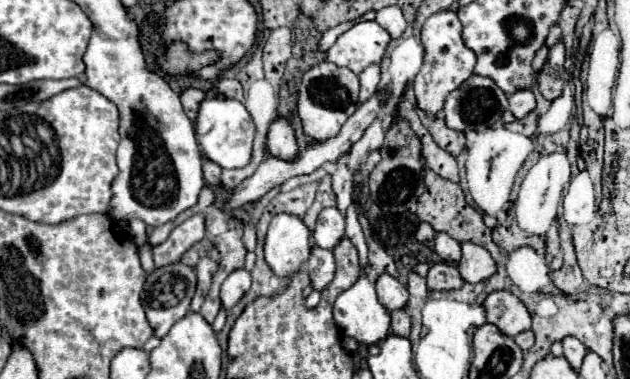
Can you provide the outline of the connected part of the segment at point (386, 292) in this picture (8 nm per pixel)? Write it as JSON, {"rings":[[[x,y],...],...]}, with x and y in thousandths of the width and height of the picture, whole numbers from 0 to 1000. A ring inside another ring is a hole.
{"rings":[[[603,728],[597,744],[600,797],[610,807],[610,818],[619,828],[625,818],[635,818],[648,797],[648,765],[641,749],[635,749],[629,734]]]}

